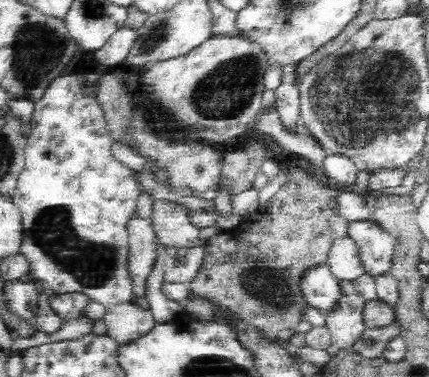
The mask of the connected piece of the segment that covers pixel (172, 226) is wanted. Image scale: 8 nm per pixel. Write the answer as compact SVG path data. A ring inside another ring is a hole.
M166 200L154 201L150 219L160 244L164 244L170 252L175 247L190 248L202 242L197 239L199 228L190 223L186 215L188 212L188 209Z

